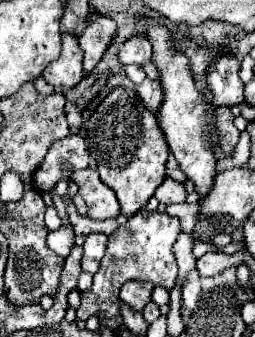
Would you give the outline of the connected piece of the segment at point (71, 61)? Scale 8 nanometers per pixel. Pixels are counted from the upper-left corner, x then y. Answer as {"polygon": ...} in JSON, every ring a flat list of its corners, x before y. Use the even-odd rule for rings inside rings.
{"polygon":[[62,33,62,53,56,61,52,61,42,77,52,85,52,87,74,87,82,81,84,71,82,71,82,49,78,45,78,39,74,35]]}

